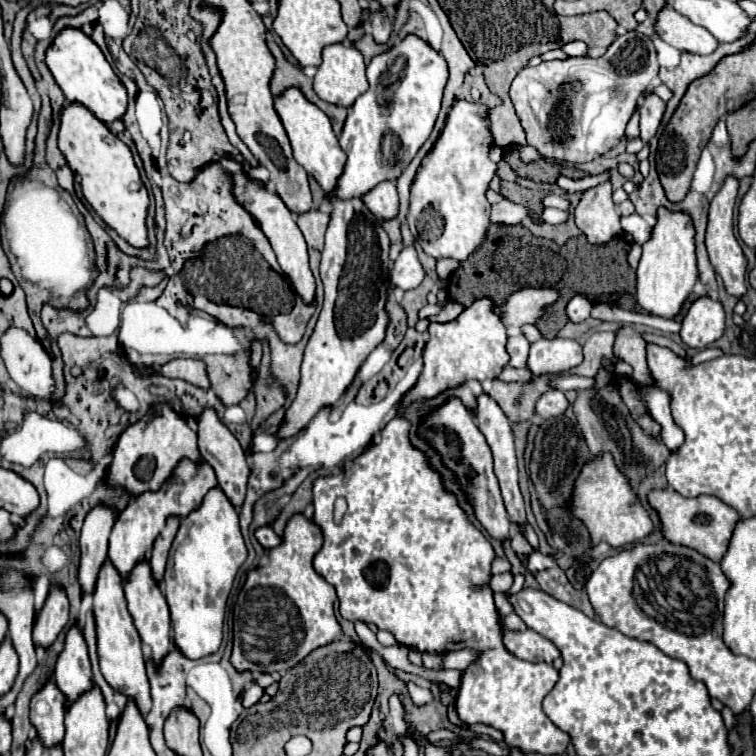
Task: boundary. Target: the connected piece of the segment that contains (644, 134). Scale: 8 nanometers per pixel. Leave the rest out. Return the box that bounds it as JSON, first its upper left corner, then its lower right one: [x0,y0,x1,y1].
[639,94,667,143]

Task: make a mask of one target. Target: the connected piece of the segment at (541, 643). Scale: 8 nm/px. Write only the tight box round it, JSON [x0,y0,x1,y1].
[503,629,559,663]

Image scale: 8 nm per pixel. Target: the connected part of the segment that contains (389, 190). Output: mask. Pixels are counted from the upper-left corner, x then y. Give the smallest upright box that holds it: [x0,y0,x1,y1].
[363,181,399,219]

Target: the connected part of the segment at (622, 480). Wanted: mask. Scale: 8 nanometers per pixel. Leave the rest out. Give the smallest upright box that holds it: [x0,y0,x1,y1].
[571,453,655,549]

